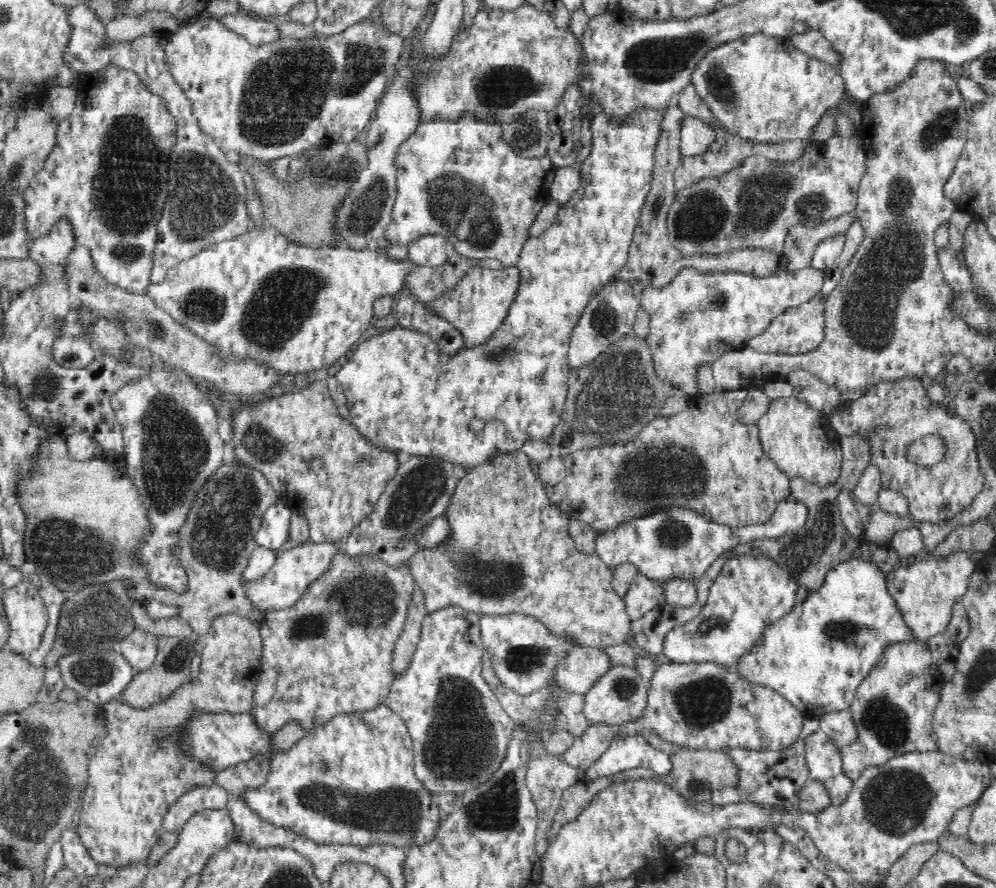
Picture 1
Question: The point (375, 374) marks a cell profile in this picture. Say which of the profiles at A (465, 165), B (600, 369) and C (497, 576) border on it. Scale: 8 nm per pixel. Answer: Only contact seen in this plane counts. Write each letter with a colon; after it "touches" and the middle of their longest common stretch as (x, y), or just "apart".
A: touches (520, 252)
B: touches (564, 403)
C: touches (491, 455)

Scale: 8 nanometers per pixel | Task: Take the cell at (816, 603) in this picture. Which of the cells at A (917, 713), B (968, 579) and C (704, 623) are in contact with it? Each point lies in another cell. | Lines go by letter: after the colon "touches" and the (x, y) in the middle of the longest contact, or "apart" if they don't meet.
A: touches (871, 667)
B: touches (897, 609)
C: touches (760, 634)

